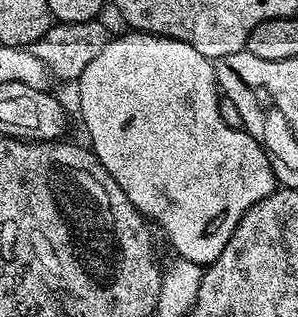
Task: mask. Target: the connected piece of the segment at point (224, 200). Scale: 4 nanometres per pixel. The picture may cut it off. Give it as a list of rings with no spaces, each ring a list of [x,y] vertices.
[[[127,31],[125,35],[109,39],[101,49],[100,55],[92,60],[92,64],[85,69],[79,80],[77,80],[77,97],[79,99],[79,111],[83,125],[89,137],[89,147],[103,168],[110,173],[111,179],[117,181],[118,187],[122,189],[129,201],[144,218],[150,222],[154,221],[163,229],[168,241],[180,258],[193,261],[195,264],[205,267],[220,256],[221,250],[225,249],[229,237],[235,232],[241,217],[250,209],[253,204],[261,202],[265,196],[272,194],[277,187],[277,180],[272,171],[271,159],[267,151],[255,138],[242,128],[228,128],[224,121],[221,121],[218,109],[219,90],[215,77],[215,66],[212,60],[205,57],[203,53],[188,45],[185,42],[173,38],[166,38],[163,35],[153,35],[147,32]]]

